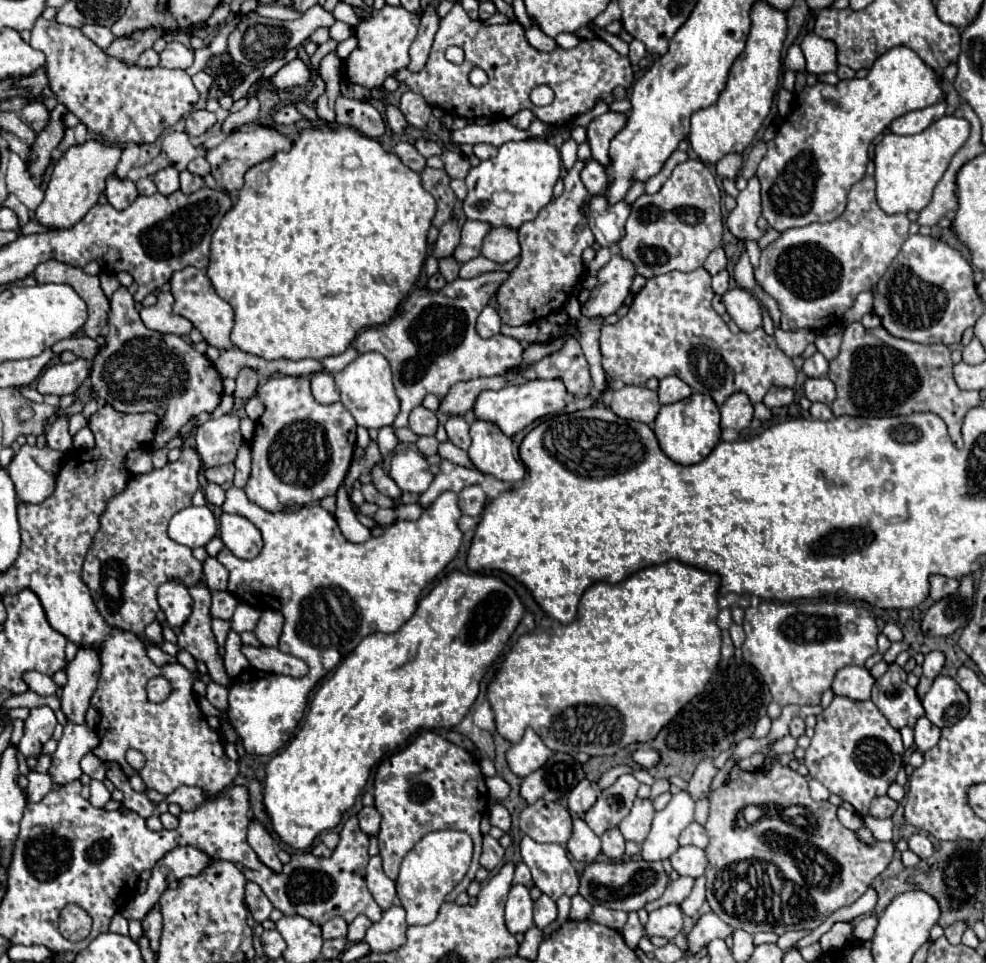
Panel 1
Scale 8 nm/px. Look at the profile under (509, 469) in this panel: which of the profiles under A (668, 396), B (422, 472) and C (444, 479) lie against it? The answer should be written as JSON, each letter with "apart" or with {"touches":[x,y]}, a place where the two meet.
{"A":"apart","B":"apart","C":{"touches":[479,470]}}

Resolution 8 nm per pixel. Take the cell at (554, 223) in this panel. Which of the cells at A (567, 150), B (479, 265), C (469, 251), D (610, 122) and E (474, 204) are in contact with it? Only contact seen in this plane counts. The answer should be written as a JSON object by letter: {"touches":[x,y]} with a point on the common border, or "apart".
{"A":{"touches":[576,157]},"B":{"touches":[515,265]},"C":"apart","D":{"touches":[590,148]},"E":{"touches":[536,214]}}

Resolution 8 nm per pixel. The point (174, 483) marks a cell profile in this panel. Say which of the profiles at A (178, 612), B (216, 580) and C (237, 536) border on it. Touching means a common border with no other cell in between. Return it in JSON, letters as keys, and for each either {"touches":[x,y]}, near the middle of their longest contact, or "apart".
{"A":{"touches":[166,582]},"B":{"touches":[203,571]},"C":"apart"}

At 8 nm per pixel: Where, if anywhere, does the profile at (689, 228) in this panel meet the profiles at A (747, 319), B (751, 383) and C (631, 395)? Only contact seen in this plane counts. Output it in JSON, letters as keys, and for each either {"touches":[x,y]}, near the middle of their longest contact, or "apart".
{"A":"apart","B":{"touches":[675,270]},"C":"apart"}

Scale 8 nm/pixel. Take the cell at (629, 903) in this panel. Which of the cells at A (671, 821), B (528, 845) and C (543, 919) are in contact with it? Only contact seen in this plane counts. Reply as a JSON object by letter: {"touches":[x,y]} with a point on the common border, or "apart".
{"A":{"touches":[649,861]},"B":{"touches":[578,884]},"C":"apart"}

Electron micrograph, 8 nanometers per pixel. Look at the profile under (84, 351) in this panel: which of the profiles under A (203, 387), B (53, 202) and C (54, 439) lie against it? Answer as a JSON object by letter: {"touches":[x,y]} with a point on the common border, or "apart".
{"A":{"touches":[95,355]},"B":"apart","C":"apart"}

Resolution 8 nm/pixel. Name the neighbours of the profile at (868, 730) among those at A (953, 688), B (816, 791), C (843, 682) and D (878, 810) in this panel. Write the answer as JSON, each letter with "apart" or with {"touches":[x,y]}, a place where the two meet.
{"A":"apart","B":{"touches":[821,784]},"C":{"touches":[852,698]},"D":{"touches":[871,801]}}

